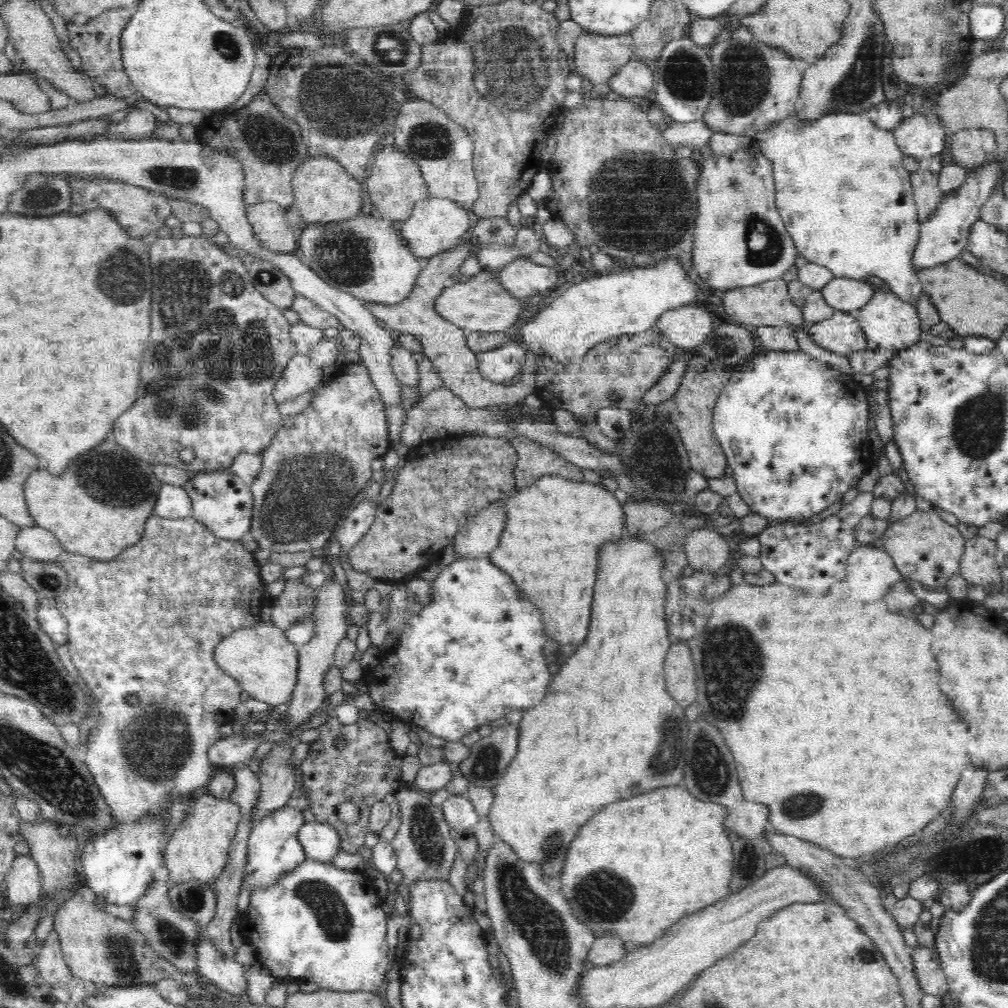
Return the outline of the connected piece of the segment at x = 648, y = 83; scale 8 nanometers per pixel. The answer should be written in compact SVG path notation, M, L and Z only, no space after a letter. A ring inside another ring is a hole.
M644 61L626 62L610 80L606 80L604 89L613 90L622 98L634 96L651 100L655 81L652 69Z

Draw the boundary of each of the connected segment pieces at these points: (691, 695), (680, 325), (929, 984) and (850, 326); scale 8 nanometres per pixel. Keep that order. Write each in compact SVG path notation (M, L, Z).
M687 641L671 643L665 658L664 674L667 691L684 709L696 704L695 666Z
M706 304L684 305L664 312L656 326L681 353L694 353L711 335L713 317Z
M916 947L912 951L918 983L926 996L944 997L948 993L946 975L927 947Z
M835 311L830 318L814 323L808 332L818 346L842 356L866 349L866 335L849 312Z

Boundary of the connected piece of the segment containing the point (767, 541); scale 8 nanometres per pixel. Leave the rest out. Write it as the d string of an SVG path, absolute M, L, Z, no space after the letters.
M862 491L857 494L852 502L842 506L838 514L834 514L821 522L806 525L805 522L777 522L770 524L756 537L760 541L760 554L758 558L762 561L763 569L774 575L775 581L798 588L804 592L812 594L822 594L826 592L832 584L841 581L846 576L846 568L850 554L858 546L855 541L855 526L871 513L871 507L875 496L872 492Z

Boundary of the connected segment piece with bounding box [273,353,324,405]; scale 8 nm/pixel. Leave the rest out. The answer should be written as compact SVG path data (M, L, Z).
M296 353L273 390L279 405L324 383L324 370L309 354Z

